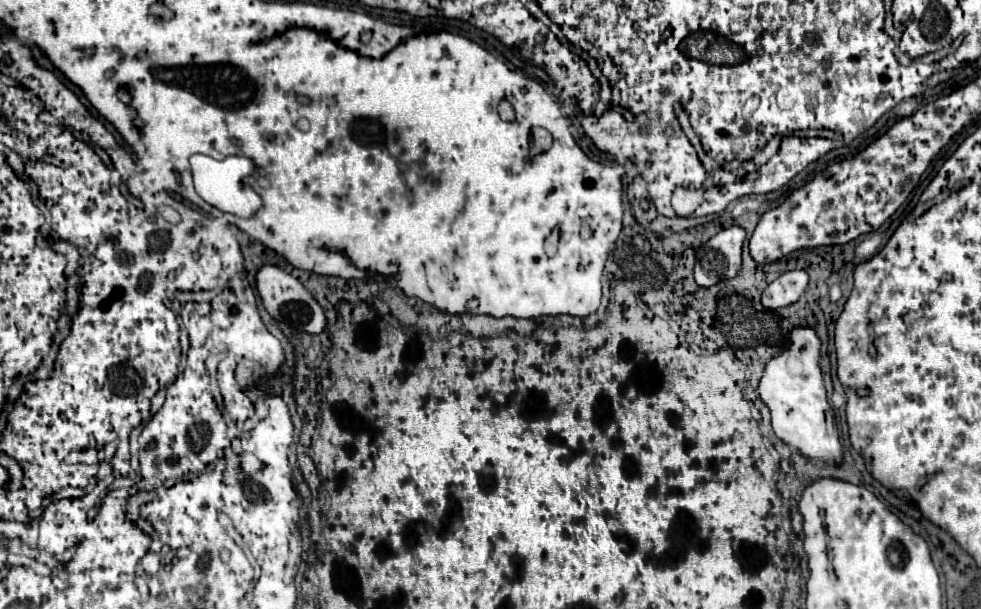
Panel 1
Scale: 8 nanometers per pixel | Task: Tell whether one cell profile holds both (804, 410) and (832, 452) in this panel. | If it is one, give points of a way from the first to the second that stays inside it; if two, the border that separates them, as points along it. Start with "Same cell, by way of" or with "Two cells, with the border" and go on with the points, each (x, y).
Same cell, by way of (830, 448)

